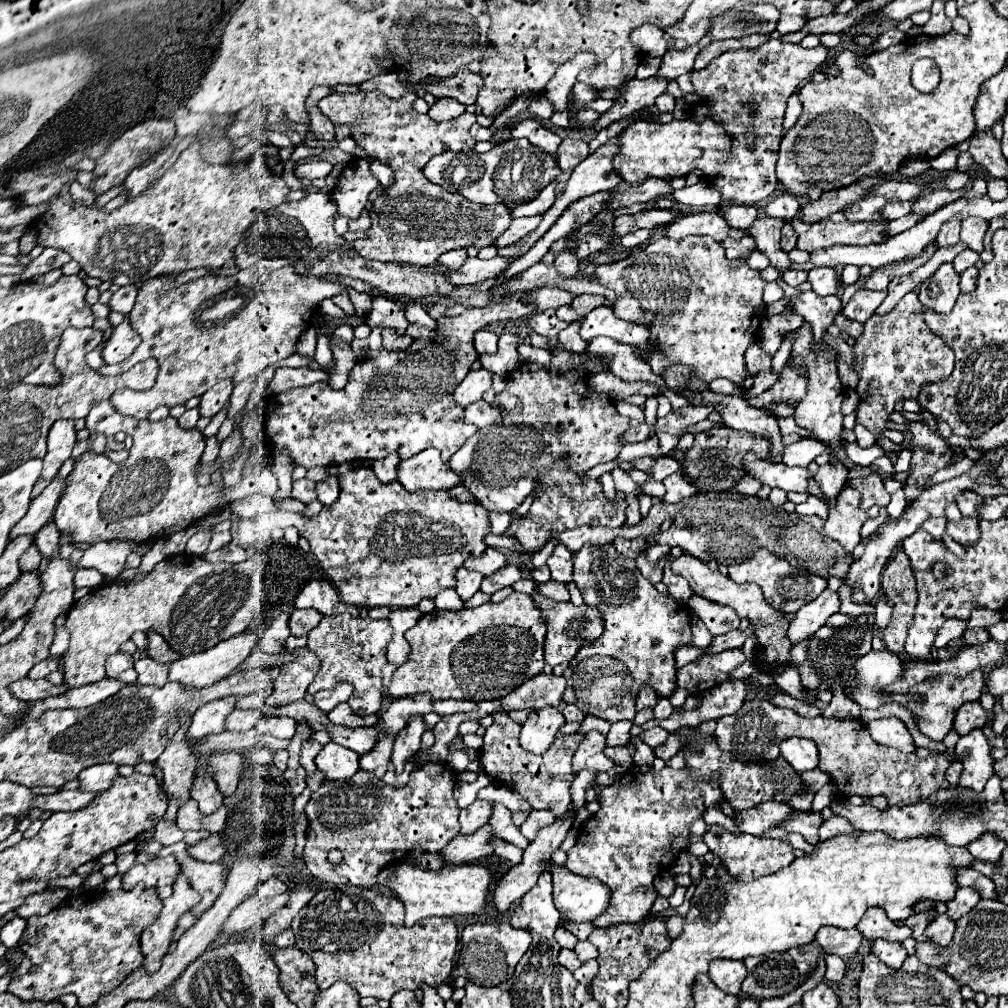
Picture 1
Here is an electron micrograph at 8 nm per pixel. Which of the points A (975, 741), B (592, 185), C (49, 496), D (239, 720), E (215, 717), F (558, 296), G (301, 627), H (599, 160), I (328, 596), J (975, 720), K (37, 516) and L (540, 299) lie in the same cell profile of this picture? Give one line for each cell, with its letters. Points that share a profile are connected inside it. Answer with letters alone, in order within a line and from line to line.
A
B H
C K
D
E
F L
G
I
J

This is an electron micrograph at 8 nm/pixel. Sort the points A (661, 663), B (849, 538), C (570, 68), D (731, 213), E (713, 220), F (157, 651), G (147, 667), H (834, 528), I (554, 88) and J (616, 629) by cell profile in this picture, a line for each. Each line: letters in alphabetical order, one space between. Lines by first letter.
A J
B H
C I
D
E
F
G

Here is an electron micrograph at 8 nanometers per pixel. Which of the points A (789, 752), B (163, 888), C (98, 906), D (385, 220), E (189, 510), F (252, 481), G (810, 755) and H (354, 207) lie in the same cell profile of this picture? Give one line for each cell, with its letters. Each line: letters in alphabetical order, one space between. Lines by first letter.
A G
B
C
D
E F
H

